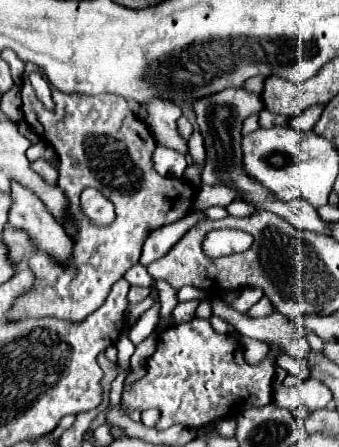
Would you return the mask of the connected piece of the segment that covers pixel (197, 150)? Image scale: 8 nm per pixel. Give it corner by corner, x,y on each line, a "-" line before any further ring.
197,130
189,138
189,154
191,154
193,162
199,162
203,166
203,162
205,162
205,148
203,148
203,138
201,138
201,134

